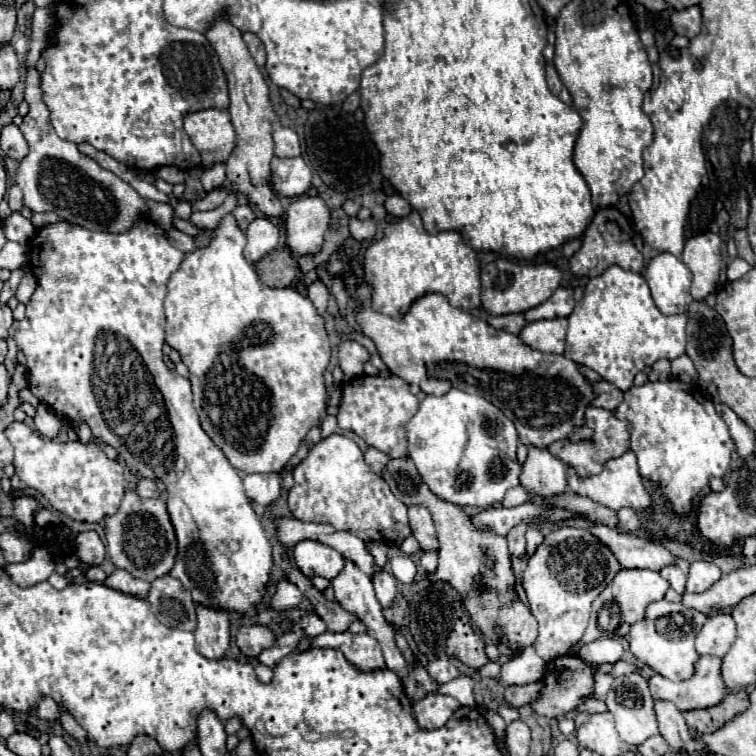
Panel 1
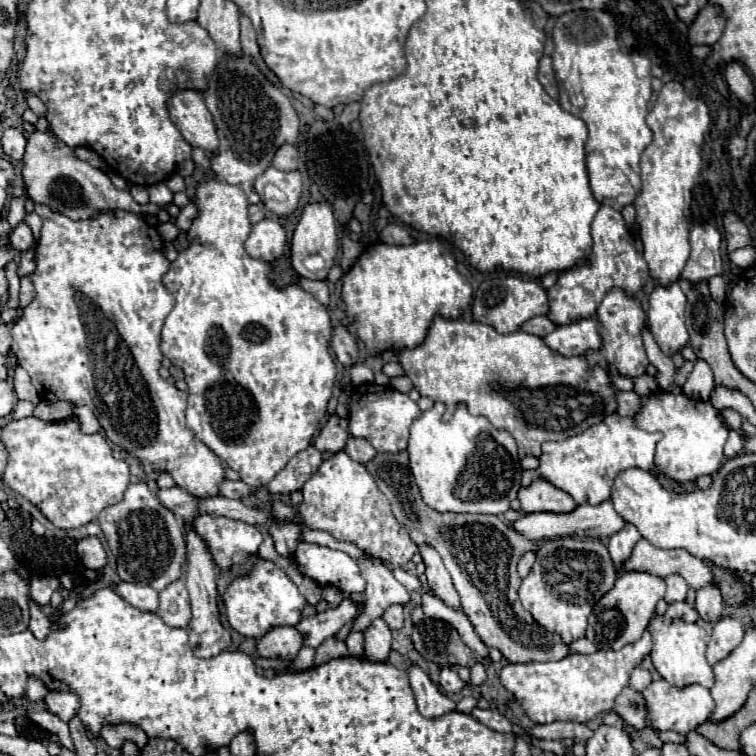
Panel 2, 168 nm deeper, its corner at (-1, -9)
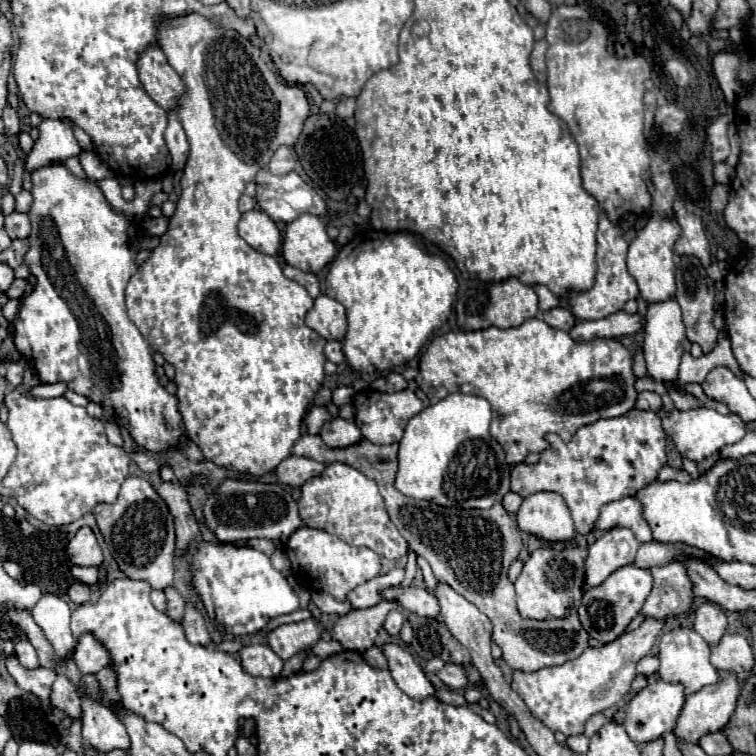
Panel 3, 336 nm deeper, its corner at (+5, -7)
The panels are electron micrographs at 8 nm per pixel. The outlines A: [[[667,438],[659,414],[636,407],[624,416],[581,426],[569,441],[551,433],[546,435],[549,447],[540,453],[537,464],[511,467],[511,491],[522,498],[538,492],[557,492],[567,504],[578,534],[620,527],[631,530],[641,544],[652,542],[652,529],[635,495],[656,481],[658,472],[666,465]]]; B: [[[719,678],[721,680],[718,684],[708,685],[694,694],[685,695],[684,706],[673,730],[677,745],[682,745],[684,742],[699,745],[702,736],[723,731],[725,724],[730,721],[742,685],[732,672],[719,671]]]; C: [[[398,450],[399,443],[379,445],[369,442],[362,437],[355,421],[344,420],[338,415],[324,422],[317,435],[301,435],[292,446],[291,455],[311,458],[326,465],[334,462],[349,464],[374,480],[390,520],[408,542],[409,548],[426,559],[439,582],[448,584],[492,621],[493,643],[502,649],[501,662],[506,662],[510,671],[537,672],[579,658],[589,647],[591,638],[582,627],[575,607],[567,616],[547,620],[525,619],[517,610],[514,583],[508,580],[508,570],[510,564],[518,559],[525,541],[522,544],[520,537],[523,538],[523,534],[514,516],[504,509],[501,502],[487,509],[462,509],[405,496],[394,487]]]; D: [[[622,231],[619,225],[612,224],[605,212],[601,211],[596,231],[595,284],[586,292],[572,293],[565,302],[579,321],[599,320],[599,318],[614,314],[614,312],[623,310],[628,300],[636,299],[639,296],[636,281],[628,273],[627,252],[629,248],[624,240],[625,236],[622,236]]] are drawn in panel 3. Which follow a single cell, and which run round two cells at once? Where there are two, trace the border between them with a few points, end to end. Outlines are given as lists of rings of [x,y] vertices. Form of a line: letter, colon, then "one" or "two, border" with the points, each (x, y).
A: two, border (634, 496), (629, 495), (609, 501), (599, 512), (594, 525), (596, 530)
B: one
C: two, border (317, 434), (331, 447), (346, 447), (363, 438)
D: one

